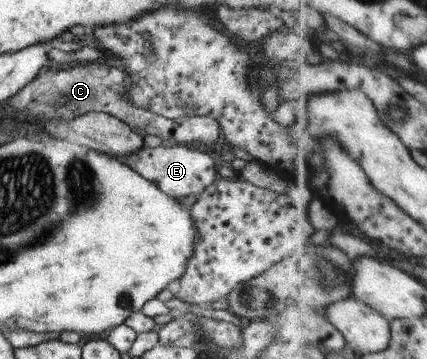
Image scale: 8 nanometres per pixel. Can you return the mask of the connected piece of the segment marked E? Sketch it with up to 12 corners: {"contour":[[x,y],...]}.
{"contour":[[199,147],[144,148],[120,159],[174,199],[216,179]]}

